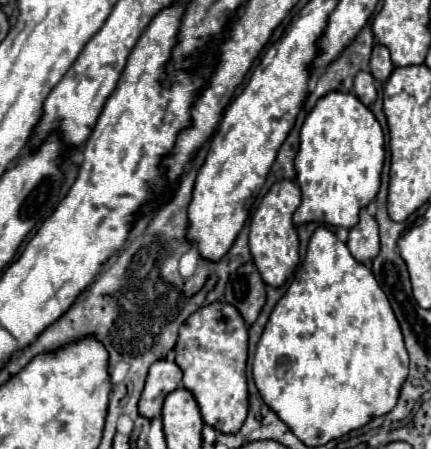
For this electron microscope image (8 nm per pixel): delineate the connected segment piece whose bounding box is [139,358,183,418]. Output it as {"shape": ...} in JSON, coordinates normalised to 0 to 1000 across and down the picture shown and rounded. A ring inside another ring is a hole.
{"shape":[[[364,802],[346,820],[336,869],[323,891],[323,918],[336,931],[360,931],[374,922],[378,891],[392,873],[420,860],[420,820],[401,802]]]}

